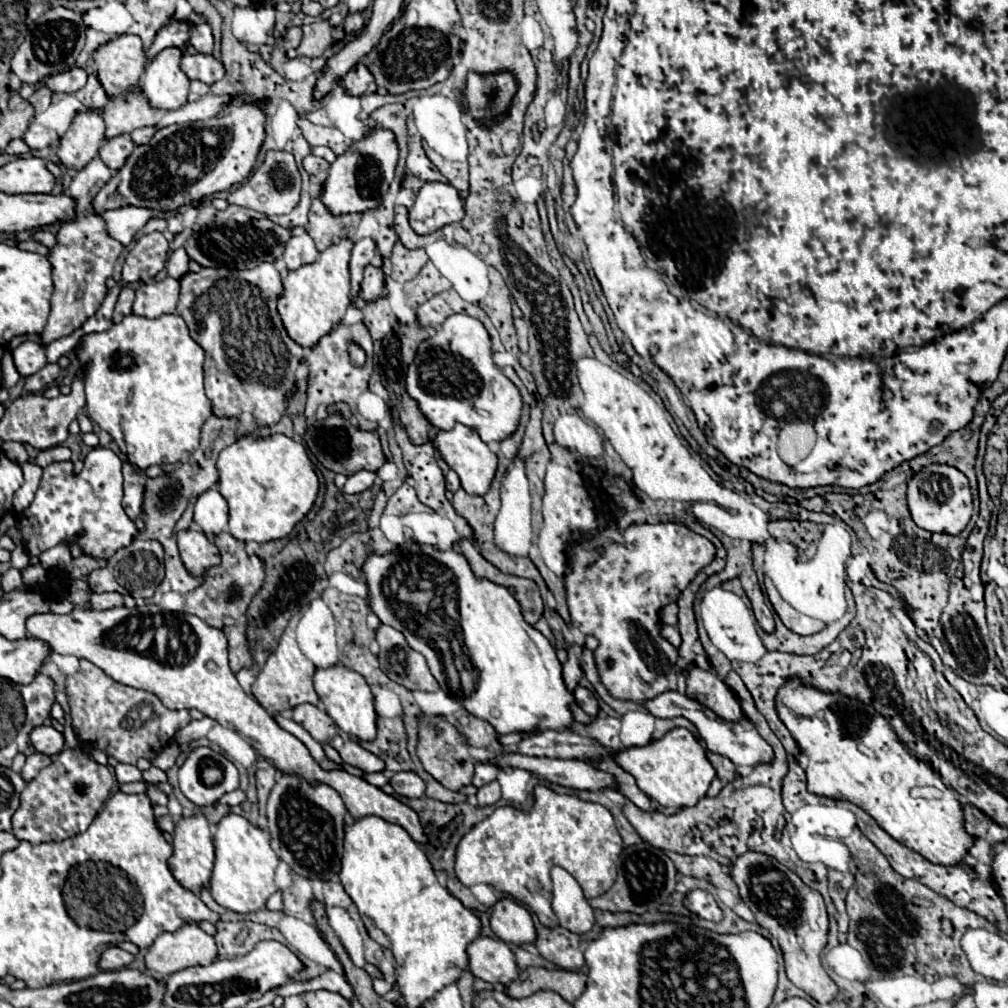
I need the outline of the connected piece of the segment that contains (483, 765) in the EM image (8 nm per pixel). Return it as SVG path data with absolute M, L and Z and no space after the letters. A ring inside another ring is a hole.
M476 762L476 770L474 770L474 778L472 778L472 784L476 788L492 782L498 774L498 766L496 764L490 764L490 762Z

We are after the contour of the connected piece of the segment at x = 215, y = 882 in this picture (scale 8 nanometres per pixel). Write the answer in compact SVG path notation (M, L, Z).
M226 814L216 824L214 848L216 848L216 860L208 884L212 898L220 906L240 914L248 914L264 908L268 896L278 890L274 884L274 872L280 860L270 846L270 834L260 830L258 826L252 826L240 814Z

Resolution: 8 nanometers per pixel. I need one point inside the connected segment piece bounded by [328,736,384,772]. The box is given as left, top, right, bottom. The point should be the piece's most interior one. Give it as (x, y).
(352, 753)

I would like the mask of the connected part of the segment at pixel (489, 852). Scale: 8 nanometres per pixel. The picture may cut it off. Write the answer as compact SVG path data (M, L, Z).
M534 786L534 804L532 810L524 812L514 806L498 806L488 818L472 826L464 838L460 838L456 848L456 876L464 886L474 884L490 884L498 892L504 892L512 896L514 900L520 900L532 912L540 918L544 926L556 928L556 914L552 912L552 880L550 880L550 868L562 866L566 868L576 882L582 886L584 896L596 898L602 896L616 880L616 862L622 852L622 838L616 830L614 818L602 804L586 802L572 794L556 794L548 786Z

